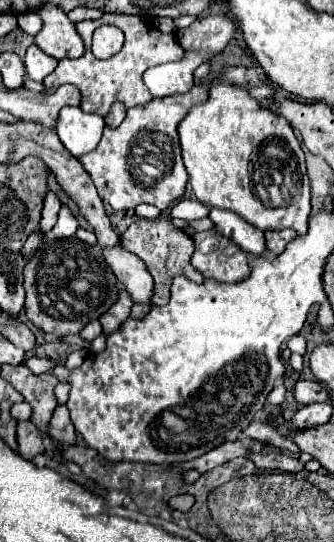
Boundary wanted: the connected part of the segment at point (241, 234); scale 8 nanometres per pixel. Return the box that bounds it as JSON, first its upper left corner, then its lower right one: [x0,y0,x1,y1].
[209,208,265,256]

